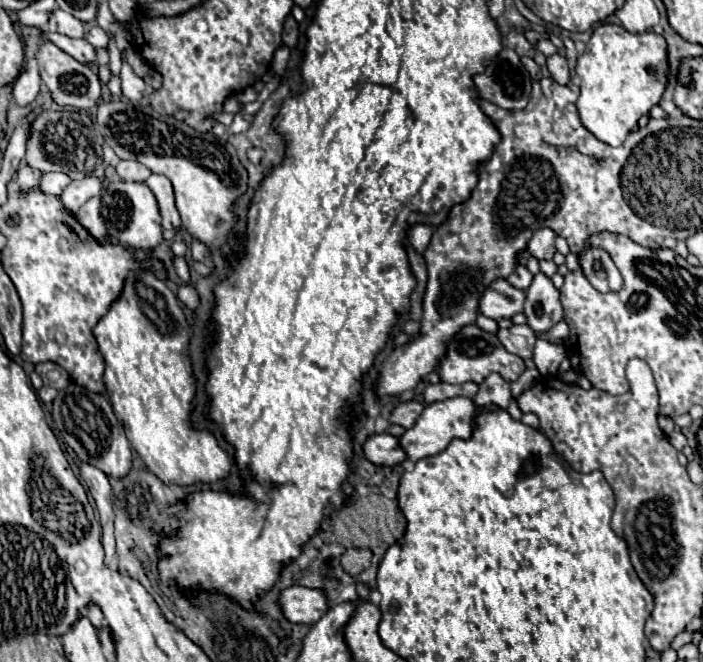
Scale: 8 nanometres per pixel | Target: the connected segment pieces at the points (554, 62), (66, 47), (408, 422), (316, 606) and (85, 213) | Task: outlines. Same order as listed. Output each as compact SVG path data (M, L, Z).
M553 55L547 59L547 69L551 73L551 77L559 83L559 85L567 85L571 81L571 73L567 67L567 61L561 55Z
M43 29L39 37L41 37L41 41L55 43L61 51L69 53L71 57L75 57L81 63L93 63L95 61L95 49L85 39L71 39L71 37L65 37L61 33L51 33L47 29Z
M419 401L401 403L401 405L395 407L395 411L391 413L391 421L397 423L397 425L401 425L401 427L405 427L405 429L409 429L409 427L415 425L417 417L421 415L421 411L423 411L423 403L419 403Z
M291 585L281 591L279 605L291 623L307 625L319 621L329 609L325 593L321 589L311 589L303 585Z
M98 196L91 197L75 213L74 217L89 231L89 235L93 235L97 239L105 235L105 221L101 221L101 201Z

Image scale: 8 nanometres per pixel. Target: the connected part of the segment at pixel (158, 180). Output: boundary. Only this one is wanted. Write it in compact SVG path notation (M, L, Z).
M151 175L145 185L153 191L157 203L159 203L159 211L163 217L163 229L173 229L181 225L181 217L177 213L175 207L175 197L173 197L173 187L171 181L165 175Z

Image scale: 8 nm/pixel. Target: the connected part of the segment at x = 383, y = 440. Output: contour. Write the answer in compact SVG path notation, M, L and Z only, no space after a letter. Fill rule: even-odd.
M389 433L369 437L363 445L363 453L375 465L399 465L407 459L399 439Z

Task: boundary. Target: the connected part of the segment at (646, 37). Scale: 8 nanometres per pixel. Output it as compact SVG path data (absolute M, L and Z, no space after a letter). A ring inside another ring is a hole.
M603 23L595 27L585 53L577 61L577 75L581 77L581 97L577 109L581 123L599 141L607 145L621 145L643 115L659 103L667 83L667 43L653 31L629 33L619 25Z

